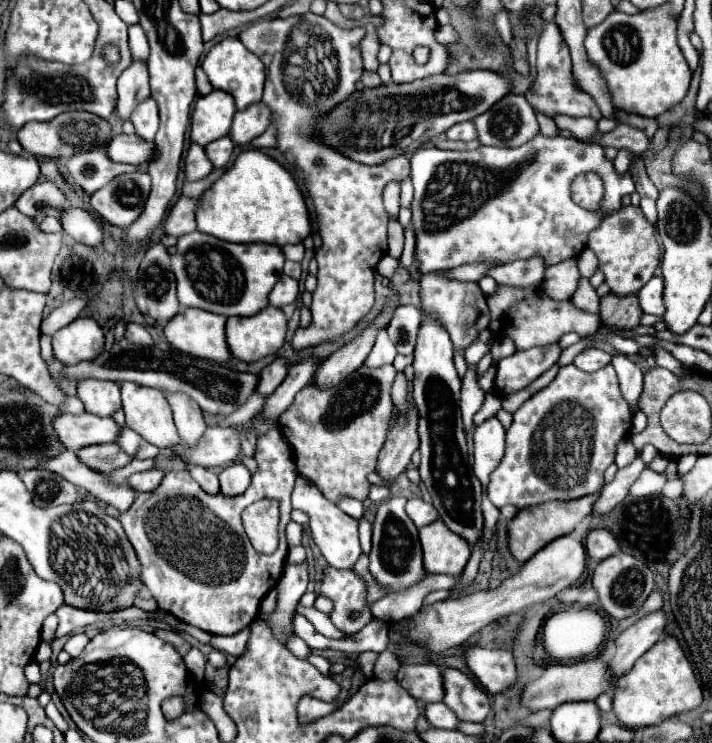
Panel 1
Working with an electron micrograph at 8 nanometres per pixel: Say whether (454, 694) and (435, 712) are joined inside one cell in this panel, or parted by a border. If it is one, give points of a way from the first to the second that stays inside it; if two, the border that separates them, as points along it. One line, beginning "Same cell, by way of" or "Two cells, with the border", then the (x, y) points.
Two cells, with the border (443, 702), (445, 703), (445, 705), (447, 705), (447, 707), (450, 707), (455, 712), (456, 718), (459, 718), (462, 722)

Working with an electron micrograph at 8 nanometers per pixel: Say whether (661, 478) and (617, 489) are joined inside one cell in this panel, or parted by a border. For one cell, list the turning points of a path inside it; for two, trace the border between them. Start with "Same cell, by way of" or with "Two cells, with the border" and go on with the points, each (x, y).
Two cells, with the border (628, 495), (631, 485), (641, 476), (643, 469), (645, 469), (645, 467), (647, 466)

